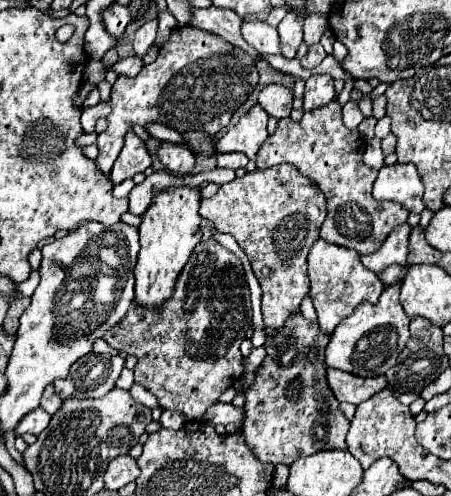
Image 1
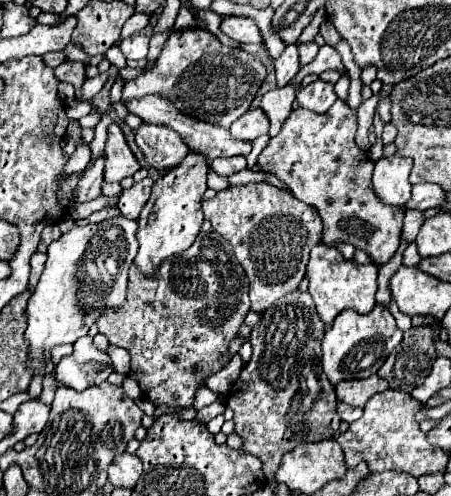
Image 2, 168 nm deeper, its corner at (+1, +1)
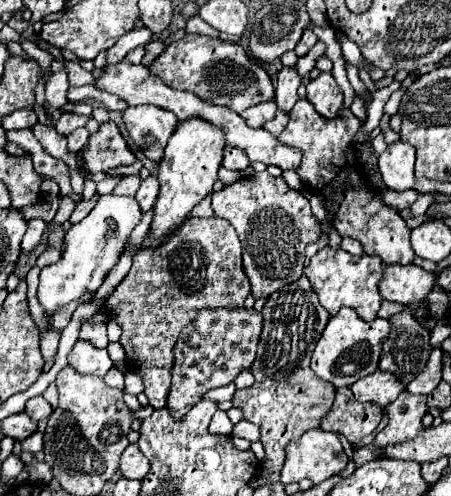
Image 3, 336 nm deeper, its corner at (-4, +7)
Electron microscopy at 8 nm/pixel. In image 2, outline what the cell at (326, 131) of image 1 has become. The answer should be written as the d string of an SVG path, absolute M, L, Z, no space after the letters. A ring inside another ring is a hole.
M336 100L332 108L324 114L316 114L306 108L296 108L284 122L280 134L276 134L268 146L258 156L258 166L264 172L276 174L298 200L314 206L324 222L322 230L322 242L326 246L338 246L340 242L348 242L360 250L364 250L376 264L384 264L392 258L392 254L400 246L400 230L406 208L402 206L386 206L378 200L378 196L372 190L372 170L374 162L370 160L368 152L360 150L354 142L356 134L356 112L350 110L350 106L344 100Z

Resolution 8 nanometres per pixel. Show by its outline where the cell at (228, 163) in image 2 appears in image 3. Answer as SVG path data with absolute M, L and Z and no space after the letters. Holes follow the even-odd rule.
M225 146L225 156L223 156L223 168L227 170L245 170L249 166L247 156L235 148L235 146Z

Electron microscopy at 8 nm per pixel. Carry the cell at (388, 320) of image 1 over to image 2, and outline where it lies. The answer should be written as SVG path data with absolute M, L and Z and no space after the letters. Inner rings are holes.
M376 304L372 312L358 314L354 310L342 310L334 324L326 330L322 338L322 368L332 384L340 380L368 378L380 370L388 354L402 342L402 330L398 330L392 312Z

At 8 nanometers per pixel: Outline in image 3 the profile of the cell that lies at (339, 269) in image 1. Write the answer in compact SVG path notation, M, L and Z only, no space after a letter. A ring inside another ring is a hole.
M323 248L319 250L309 264L305 266L303 274L309 278L313 290L319 296L321 306L335 316L343 306L353 308L361 320L375 320L379 306L381 306L381 296L377 290L379 276L383 272L383 262L377 256L353 256L345 250L339 248Z

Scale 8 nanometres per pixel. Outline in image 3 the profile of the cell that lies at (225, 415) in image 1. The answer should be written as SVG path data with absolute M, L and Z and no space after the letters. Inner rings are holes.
M217 410L211 418L211 424L209 424L209 432L211 434L223 434L223 436L229 436L233 430L233 424L231 420L227 418L227 414L223 410Z

